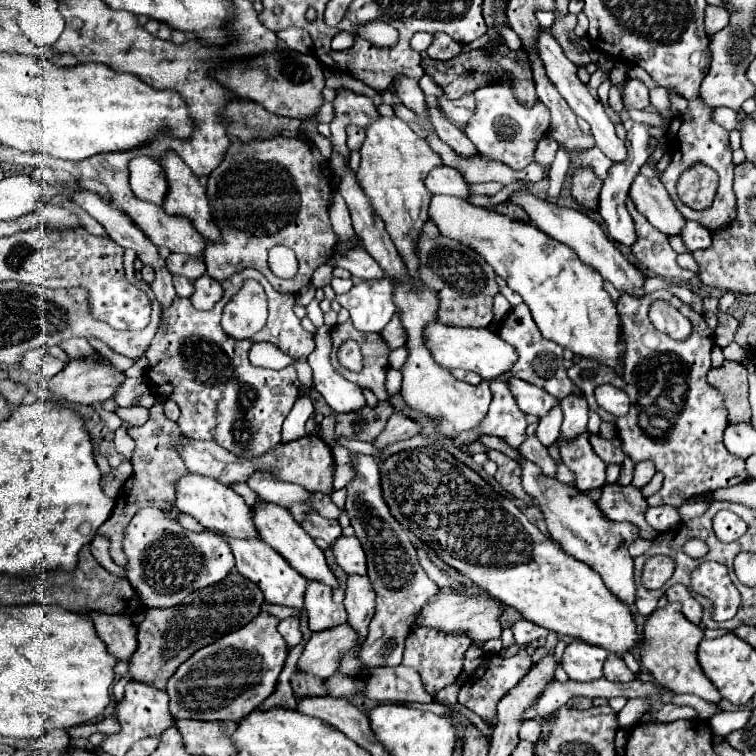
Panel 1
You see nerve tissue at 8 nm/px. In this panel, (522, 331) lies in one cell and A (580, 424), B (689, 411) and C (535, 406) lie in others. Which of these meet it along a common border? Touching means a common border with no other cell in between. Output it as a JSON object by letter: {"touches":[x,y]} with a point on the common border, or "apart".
{"A":{"touches":[569,394]},"B":{"touches":[573,381]},"C":{"touches":[536,385]}}

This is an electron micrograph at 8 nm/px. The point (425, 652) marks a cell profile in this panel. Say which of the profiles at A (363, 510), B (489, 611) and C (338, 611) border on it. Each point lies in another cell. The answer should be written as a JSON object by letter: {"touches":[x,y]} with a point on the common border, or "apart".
{"A":{"touches":[403,645]},"B":{"touches":[444,632]},"C":"apart"}

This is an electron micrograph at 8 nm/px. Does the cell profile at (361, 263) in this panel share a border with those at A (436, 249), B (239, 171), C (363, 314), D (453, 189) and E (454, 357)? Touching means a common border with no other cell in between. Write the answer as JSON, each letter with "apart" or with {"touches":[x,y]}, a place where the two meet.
{"A":"apart","B":{"touches":[329,255]},"C":{"touches":[373,279]},"D":"apart","E":"apart"}

